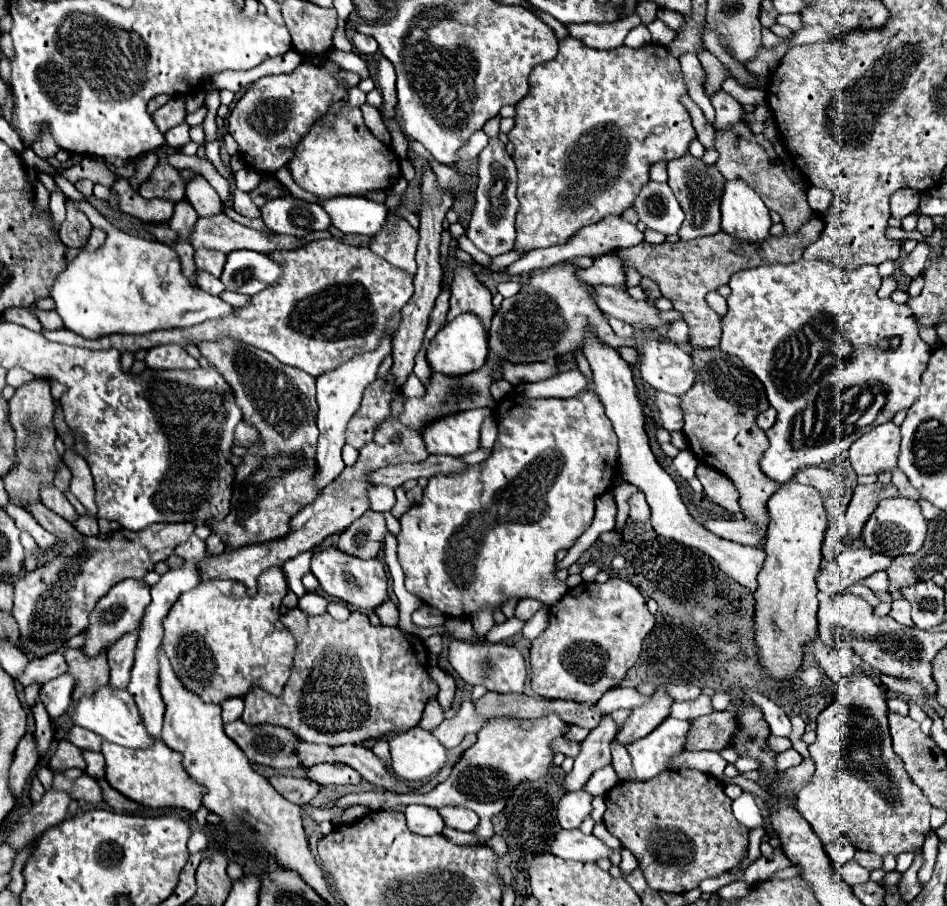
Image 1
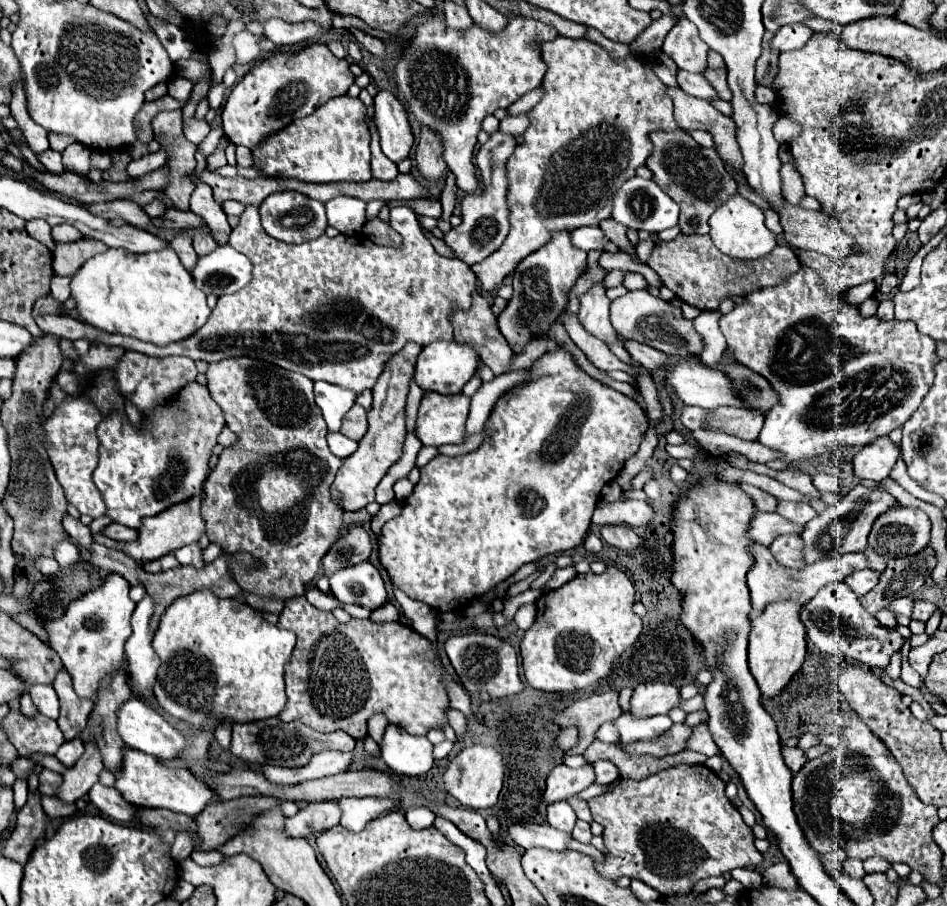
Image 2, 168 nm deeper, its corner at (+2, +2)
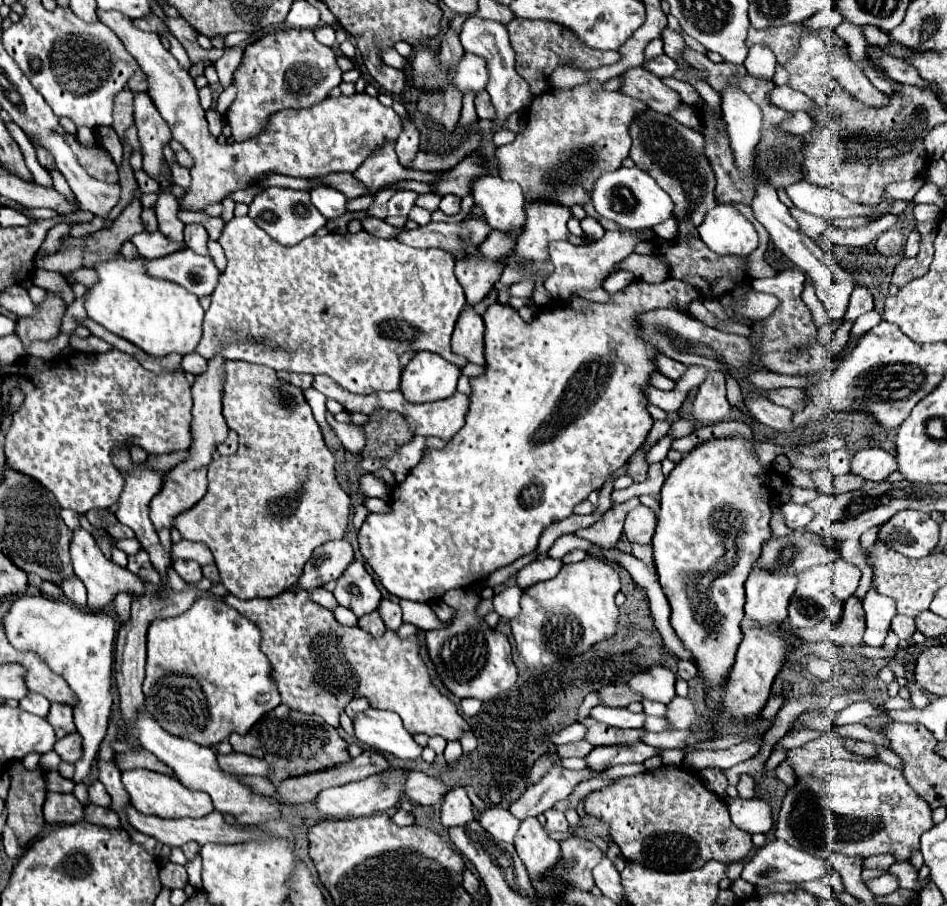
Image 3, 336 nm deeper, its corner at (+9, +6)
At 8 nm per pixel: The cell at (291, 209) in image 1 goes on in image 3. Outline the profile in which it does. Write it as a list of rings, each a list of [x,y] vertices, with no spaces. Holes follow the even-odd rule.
[[[267,188],[259,196],[253,198],[249,204],[249,218],[257,222],[271,238],[285,246],[293,246],[295,242],[301,242],[307,236],[313,236],[319,228],[327,224],[327,220],[321,216],[321,212],[311,204],[309,192],[289,190],[289,188]]]

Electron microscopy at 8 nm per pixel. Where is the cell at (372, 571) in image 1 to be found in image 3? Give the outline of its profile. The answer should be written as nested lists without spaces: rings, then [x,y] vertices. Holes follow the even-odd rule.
[[[351,562],[343,576],[337,580],[333,590],[337,602],[349,608],[355,616],[363,616],[373,612],[379,606],[381,592],[377,590],[371,574],[365,570],[361,562]]]

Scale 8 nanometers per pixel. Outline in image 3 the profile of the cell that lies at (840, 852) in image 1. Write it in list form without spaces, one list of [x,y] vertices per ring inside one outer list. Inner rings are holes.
[[[773,840],[759,848],[759,852],[745,864],[741,878],[751,882],[753,886],[773,886],[777,882],[807,882],[807,880],[817,880],[827,872],[827,864],[819,856],[805,854],[793,846],[789,846],[783,840]]]

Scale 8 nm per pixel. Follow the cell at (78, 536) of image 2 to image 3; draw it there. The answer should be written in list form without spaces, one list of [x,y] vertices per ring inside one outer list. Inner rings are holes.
[[[79,528],[79,530],[73,532],[71,562],[73,562],[75,574],[83,580],[83,584],[87,588],[87,606],[91,610],[103,610],[103,608],[107,608],[113,602],[113,598],[117,594],[121,594],[123,590],[127,590],[127,594],[131,594],[133,598],[139,598],[139,594],[143,594],[143,590],[145,590],[145,582],[139,576],[131,574],[127,568],[121,568],[115,562],[111,562],[109,558],[105,558],[105,554],[97,546],[95,538],[89,532],[85,532],[83,528]]]

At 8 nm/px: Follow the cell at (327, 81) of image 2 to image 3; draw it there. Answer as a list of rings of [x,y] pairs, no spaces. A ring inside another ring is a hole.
[[[277,30],[271,34],[261,36],[259,40],[251,42],[241,58],[239,68],[235,70],[235,82],[237,82],[237,98],[231,104],[229,112],[225,114],[227,124],[233,128],[233,138],[237,142],[255,138],[255,134],[261,134],[267,128],[267,118],[279,110],[285,108],[311,108],[319,104],[323,98],[329,96],[329,92],[341,82],[341,70],[335,62],[335,52],[323,44],[319,44],[311,30]]]

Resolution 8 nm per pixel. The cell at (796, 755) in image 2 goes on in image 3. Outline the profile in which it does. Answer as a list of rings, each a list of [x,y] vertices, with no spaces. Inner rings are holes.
[[[781,762],[781,764],[779,764],[779,768],[775,770],[775,776],[777,776],[787,788],[791,788],[791,786],[795,784],[795,772],[793,772],[793,768],[791,768],[787,762]]]

